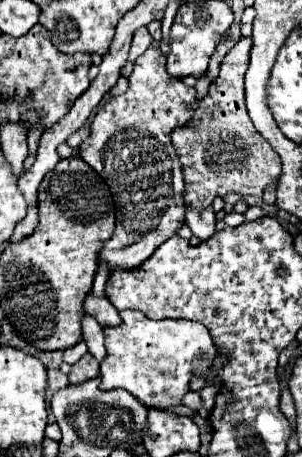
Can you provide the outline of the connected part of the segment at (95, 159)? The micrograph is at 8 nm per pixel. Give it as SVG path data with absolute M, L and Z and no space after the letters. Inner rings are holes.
M157 45L149 47L135 61L129 89L99 109L89 127L89 137L79 147L79 157L105 179L115 199L117 229L99 253L99 261L107 261L109 269L135 269L185 223L185 183L179 157L171 145L171 131L187 123L199 103L193 87L169 77L165 61L167 57Z

